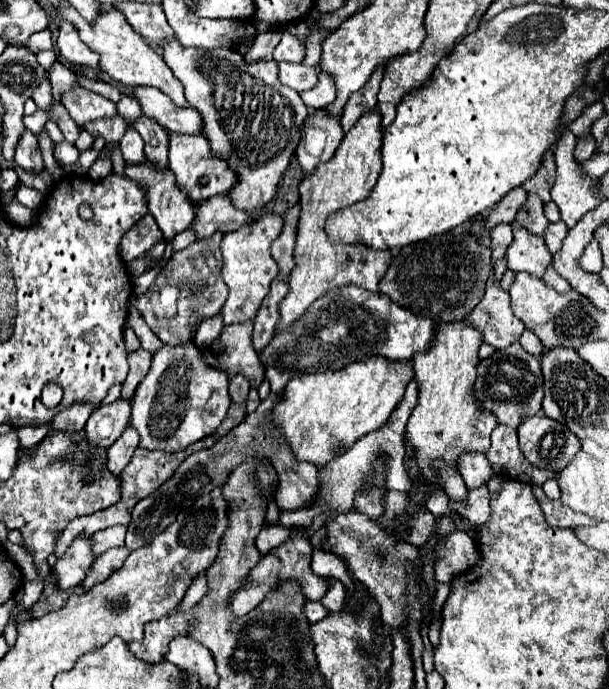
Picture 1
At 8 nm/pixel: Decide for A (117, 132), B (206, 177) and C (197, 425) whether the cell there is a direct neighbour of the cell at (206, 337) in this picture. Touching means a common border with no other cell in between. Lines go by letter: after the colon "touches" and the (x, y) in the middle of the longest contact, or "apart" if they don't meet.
A: apart
B: apart
C: touches (196, 344)

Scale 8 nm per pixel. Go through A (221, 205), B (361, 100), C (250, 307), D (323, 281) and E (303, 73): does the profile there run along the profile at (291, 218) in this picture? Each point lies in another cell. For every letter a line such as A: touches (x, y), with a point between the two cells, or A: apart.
A: apart
B: apart
C: touches (272, 243)
D: touches (294, 239)
E: apart

